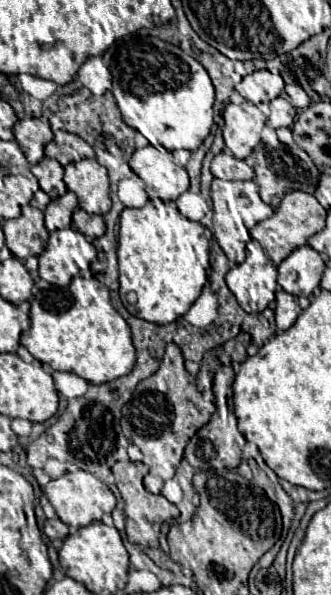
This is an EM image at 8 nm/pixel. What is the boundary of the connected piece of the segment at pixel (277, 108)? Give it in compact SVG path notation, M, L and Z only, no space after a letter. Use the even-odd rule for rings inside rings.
M275 98L271 104L271 114L269 114L269 120L267 120L267 126L271 128L283 128L283 126L293 126L295 118L297 118L297 110L285 100L285 98Z

